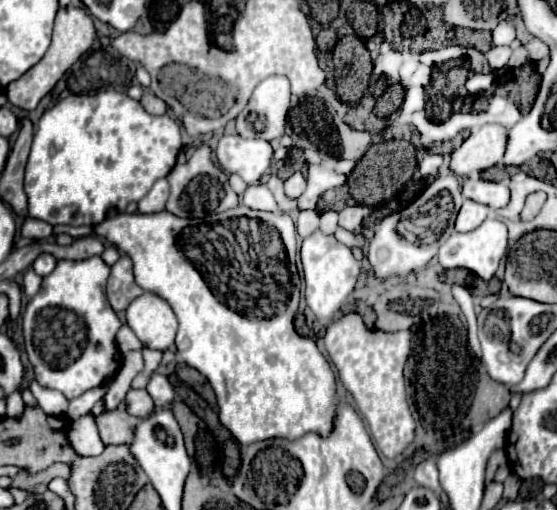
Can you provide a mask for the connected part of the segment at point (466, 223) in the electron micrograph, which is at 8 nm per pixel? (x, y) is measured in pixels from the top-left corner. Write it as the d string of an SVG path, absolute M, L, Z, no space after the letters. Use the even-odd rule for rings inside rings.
M464 200L462 208L458 212L458 218L456 218L456 232L470 232L470 230L478 228L486 220L488 212L490 212L488 206Z

